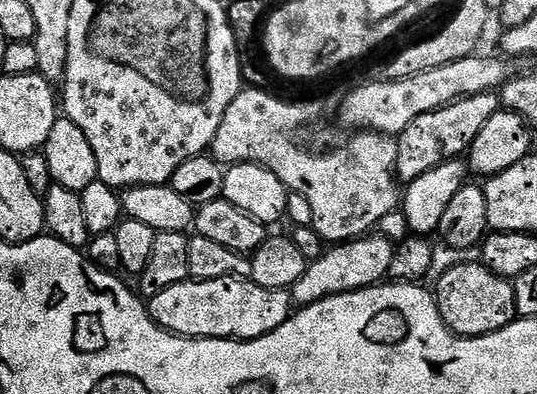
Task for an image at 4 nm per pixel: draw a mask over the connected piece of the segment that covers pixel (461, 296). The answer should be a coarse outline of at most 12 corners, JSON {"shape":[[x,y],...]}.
{"shape":[[485,265],[454,266],[438,282],[455,334],[502,330],[512,286]]}

